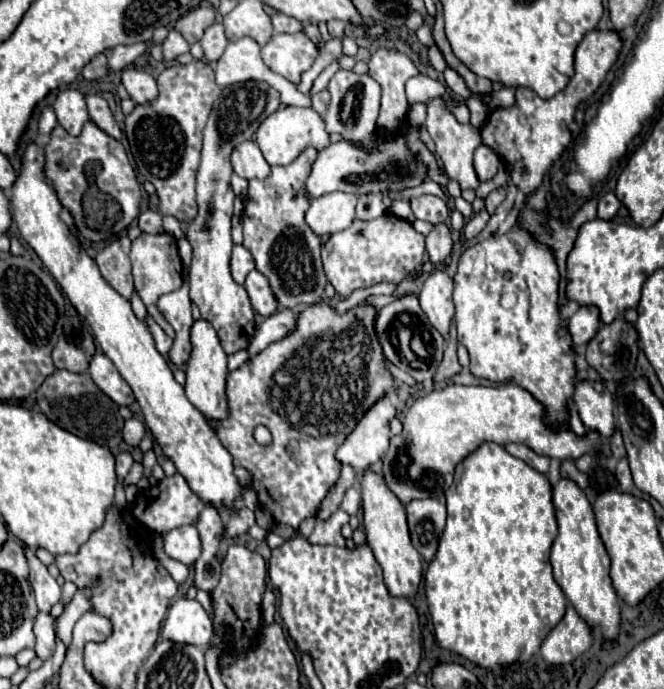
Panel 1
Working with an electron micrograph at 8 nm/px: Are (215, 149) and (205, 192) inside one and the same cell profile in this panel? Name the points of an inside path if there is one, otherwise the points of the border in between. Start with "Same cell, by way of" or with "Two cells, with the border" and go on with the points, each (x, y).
Same cell, by way of (207, 170)

